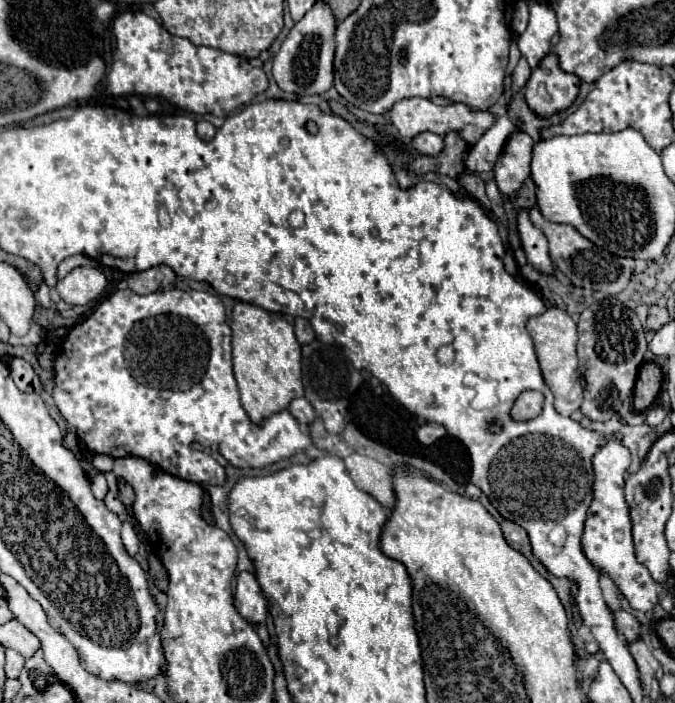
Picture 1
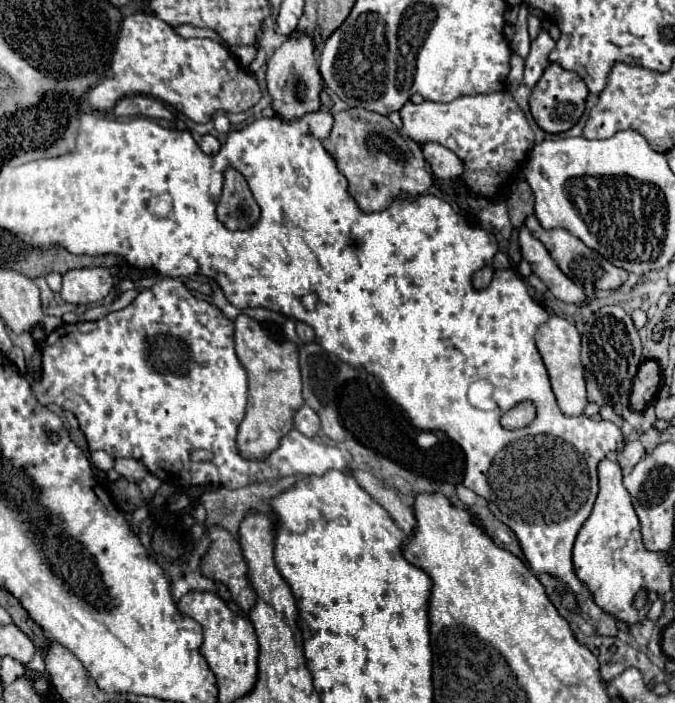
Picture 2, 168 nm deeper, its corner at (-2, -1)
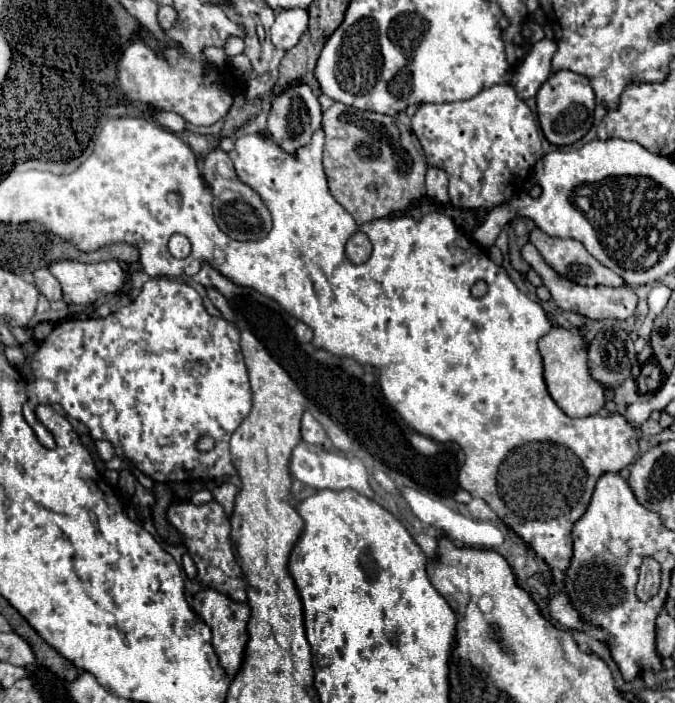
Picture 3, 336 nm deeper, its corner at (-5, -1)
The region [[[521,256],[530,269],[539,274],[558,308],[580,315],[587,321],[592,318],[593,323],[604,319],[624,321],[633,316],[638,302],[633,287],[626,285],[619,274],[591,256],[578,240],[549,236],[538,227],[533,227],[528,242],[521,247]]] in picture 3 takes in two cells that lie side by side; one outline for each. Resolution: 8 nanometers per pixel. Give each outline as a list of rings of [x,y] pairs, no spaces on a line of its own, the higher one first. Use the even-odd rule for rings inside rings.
[[[533,227],[530,232],[530,238],[528,241],[531,241],[531,244],[539,250],[541,256],[545,259],[545,262],[552,266],[555,272],[561,274],[561,276],[568,278],[568,280],[576,282],[579,285],[583,286],[612,286],[618,287],[626,285],[625,280],[613,272],[613,270],[603,266],[599,260],[596,260],[594,256],[591,256],[589,252],[585,249],[585,246],[578,242],[578,240],[573,240],[573,238],[556,238],[545,234],[538,227]]]
[[[531,241],[526,242],[523,247],[521,247],[521,256],[525,259],[525,262],[529,264],[530,269],[535,270],[543,285],[547,287],[549,293],[551,294],[551,299],[554,301],[558,308],[564,309],[570,313],[580,315],[589,321],[588,318],[592,318],[591,322],[603,321],[604,319],[617,319],[624,321],[626,318],[633,316],[635,309],[637,307],[637,296],[633,292],[633,287],[628,285],[612,287],[612,286],[583,286],[576,282],[568,280],[555,272],[552,266],[549,266],[539,250],[535,248]]]

